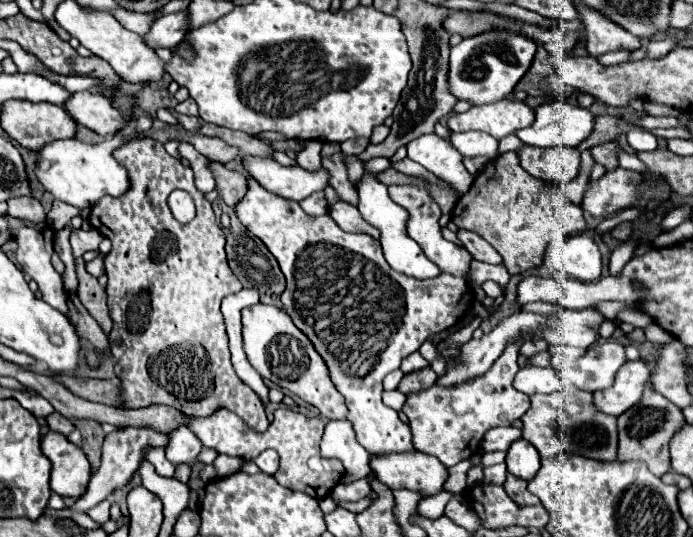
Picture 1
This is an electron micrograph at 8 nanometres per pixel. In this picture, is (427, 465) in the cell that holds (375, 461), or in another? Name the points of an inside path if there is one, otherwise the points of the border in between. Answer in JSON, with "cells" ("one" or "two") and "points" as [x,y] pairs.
{"cells":"one","points":[[401,462]]}

